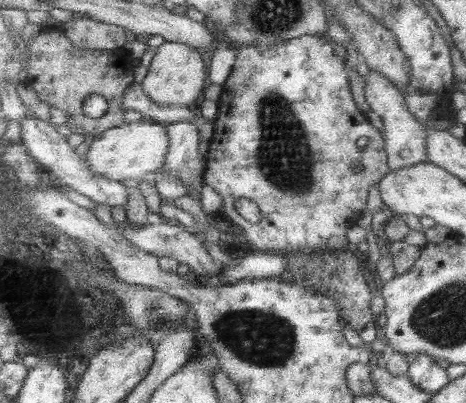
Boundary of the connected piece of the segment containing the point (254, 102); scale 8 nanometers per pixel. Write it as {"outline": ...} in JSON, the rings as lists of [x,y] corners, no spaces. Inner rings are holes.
{"outline":[[[304,35],[296,39],[280,42],[272,49],[260,50],[256,46],[246,46],[239,50],[234,72],[224,85],[224,90],[219,101],[218,117],[214,121],[215,135],[210,142],[211,148],[204,173],[205,184],[208,184],[220,193],[221,212],[228,217],[230,222],[240,225],[250,239],[250,245],[260,249],[308,249],[323,250],[332,248],[341,250],[348,248],[348,231],[350,227],[358,225],[358,219],[362,217],[362,211],[368,208],[370,201],[370,189],[372,186],[381,186],[383,180],[393,171],[389,165],[389,152],[387,151],[387,140],[382,131],[378,131],[368,120],[366,112],[362,111],[354,99],[352,85],[350,85],[350,73],[346,67],[347,59],[336,53],[335,43],[326,35]],[[366,137],[370,143],[363,149],[358,141]],[[355,166],[372,167],[372,179],[363,179],[363,172],[358,173]],[[238,199],[250,199],[256,201],[262,209],[263,219],[260,223],[250,223],[244,219],[244,215],[238,215],[236,203]]]}

